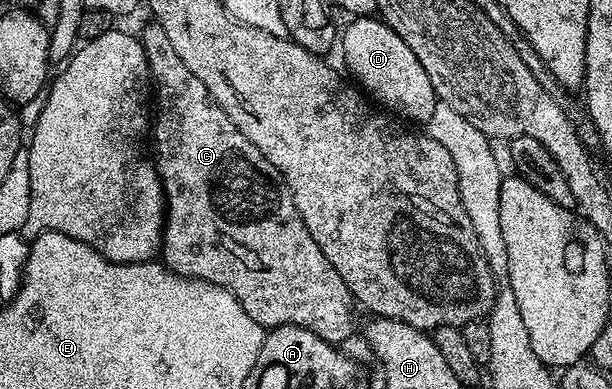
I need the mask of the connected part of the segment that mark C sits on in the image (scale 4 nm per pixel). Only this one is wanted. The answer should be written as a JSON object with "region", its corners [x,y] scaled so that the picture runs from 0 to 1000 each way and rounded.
{"region":[[[247,57],[247,64],[235,82],[230,82],[230,100],[247,183],[250,247],[252,254],[253,247],[260,254],[260,270],[255,278],[252,270],[250,278],[250,360],[253,350],[250,419],[260,434],[260,460],[266,468],[266,501],[270,506],[265,676],[271,679],[281,699],[289,699],[296,710],[314,710],[319,720],[333,720],[374,746],[374,756],[381,756],[387,766],[387,776],[394,776],[400,807],[407,807],[407,817],[413,817],[413,828],[425,833],[431,848],[477,833],[479,838],[492,838],[498,848],[511,848],[511,859],[518,859],[518,869],[525,869],[531,879],[549,889],[560,887],[570,866],[582,861],[583,853],[583,833],[580,843],[583,774],[564,735],[557,704],[551,704],[551,694],[544,694],[544,674],[538,674],[538,663],[531,663],[525,632],[518,632],[518,622],[511,622],[511,602],[505,602],[505,581],[498,581],[498,571],[479,519],[479,499],[462,463],[462,450],[446,427],[446,416],[440,416],[440,406],[433,406],[433,396],[426,396],[426,386],[420,386],[420,375],[413,375],[413,365],[407,365],[407,355],[400,355],[400,344],[394,344],[394,334],[387,334],[387,324],[377,311],[374,293],[368,293],[368,283],[361,283],[361,272],[355,272],[355,262],[345,249],[342,231],[335,231],[328,201],[320,201],[302,170],[302,159],[296,159],[296,147],[283,131],[276,95],[271,93],[270,77],[263,77],[260,59]]]}

